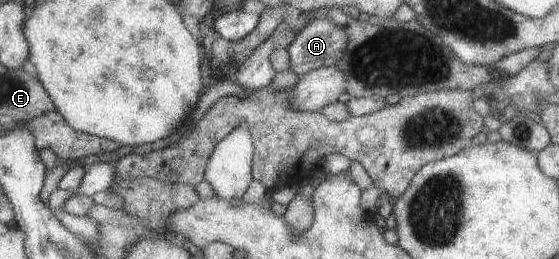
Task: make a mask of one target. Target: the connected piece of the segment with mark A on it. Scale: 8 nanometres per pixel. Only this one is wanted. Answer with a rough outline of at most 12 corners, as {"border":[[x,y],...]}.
{"border":[[312,18],[286,47],[290,71],[334,66],[343,27]]}

